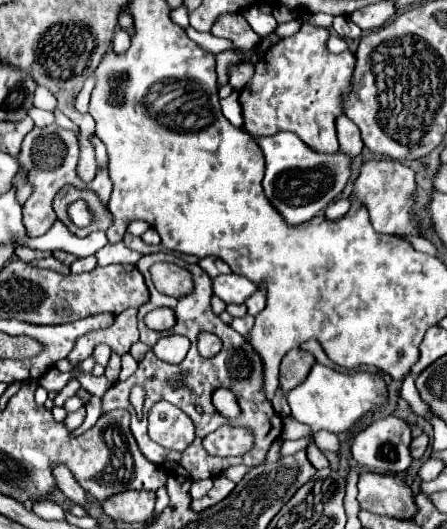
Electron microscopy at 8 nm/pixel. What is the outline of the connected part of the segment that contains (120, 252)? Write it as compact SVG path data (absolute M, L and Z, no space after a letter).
M108 243L95 254L98 265L106 266L110 263L136 263L142 255L138 251L128 249L124 243Z

